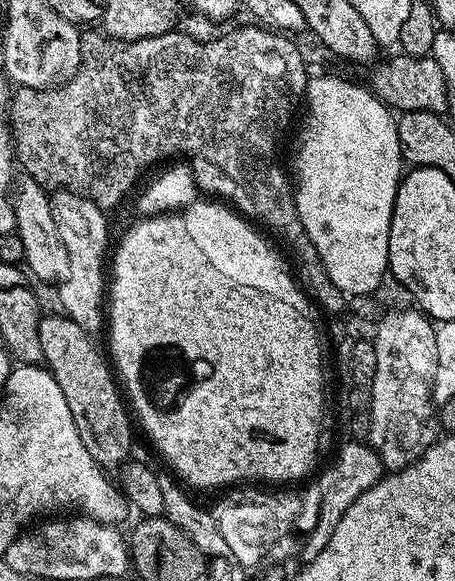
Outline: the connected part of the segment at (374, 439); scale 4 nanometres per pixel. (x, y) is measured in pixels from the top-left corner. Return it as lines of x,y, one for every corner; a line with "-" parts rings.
411,309
392,310
374,326
378,364
374,368
372,400
366,414
367,441
380,455
388,472
401,470
419,460
438,437
438,414
431,395
438,368
436,326
427,314

